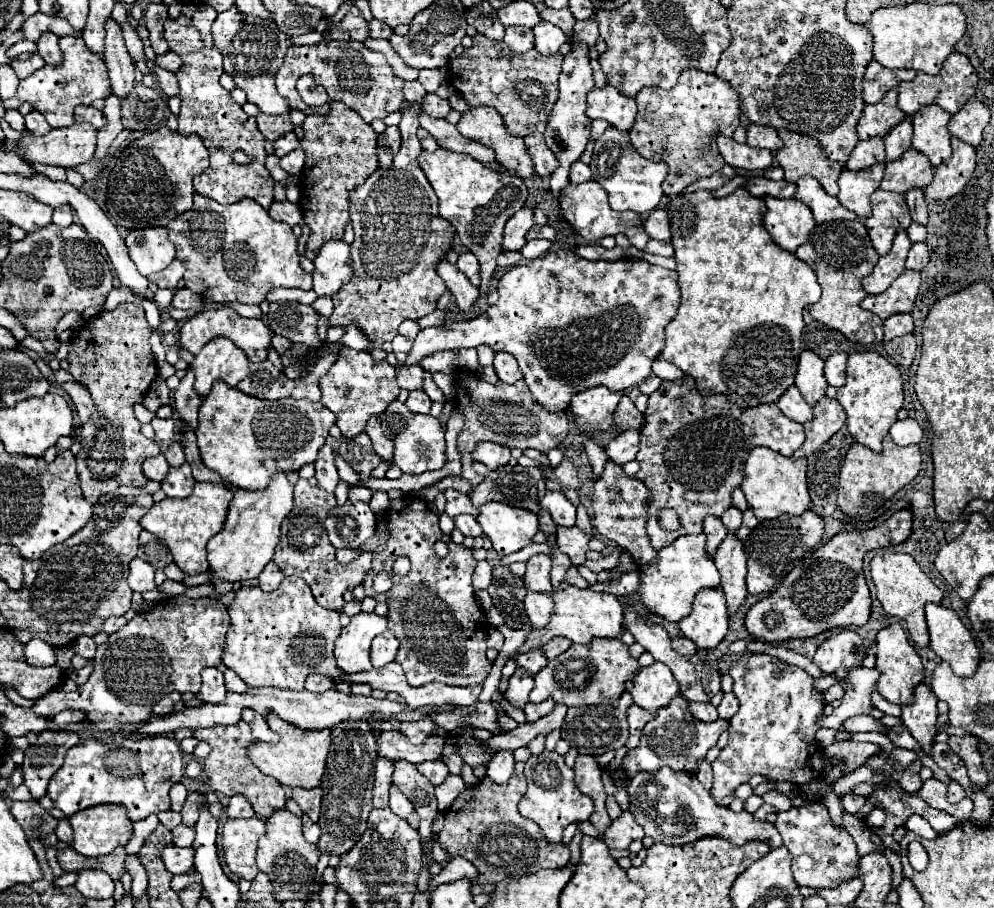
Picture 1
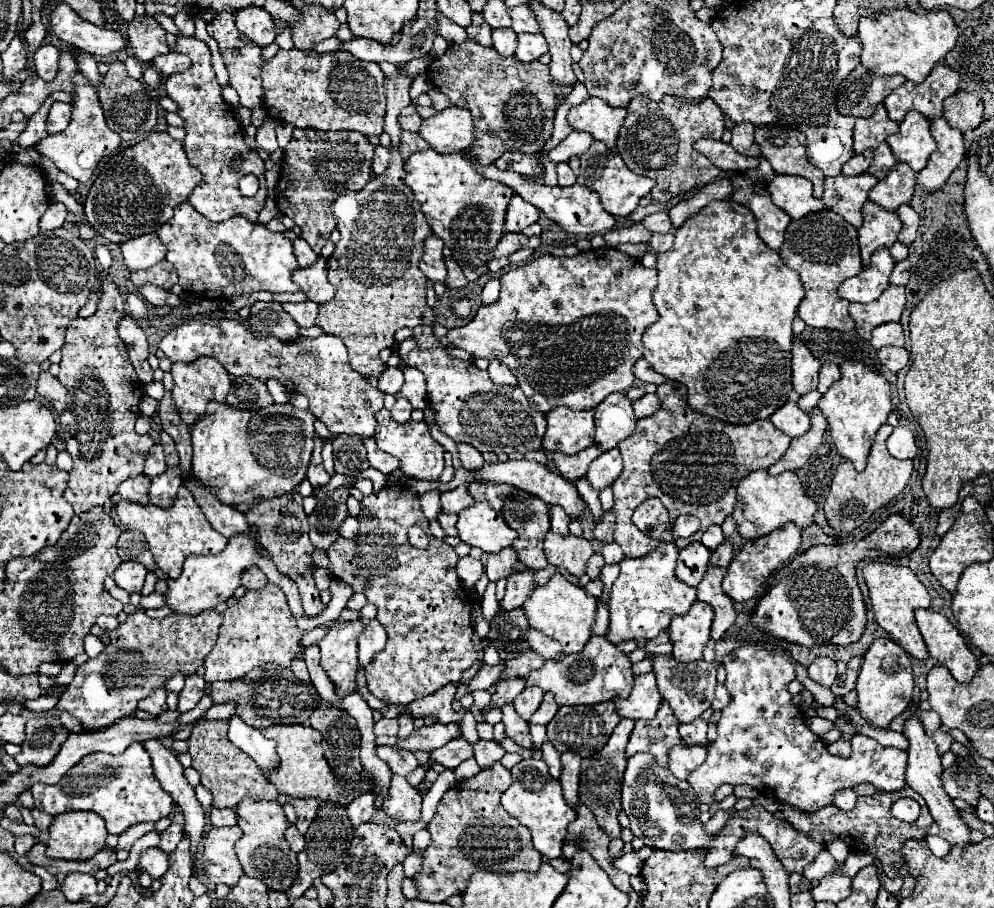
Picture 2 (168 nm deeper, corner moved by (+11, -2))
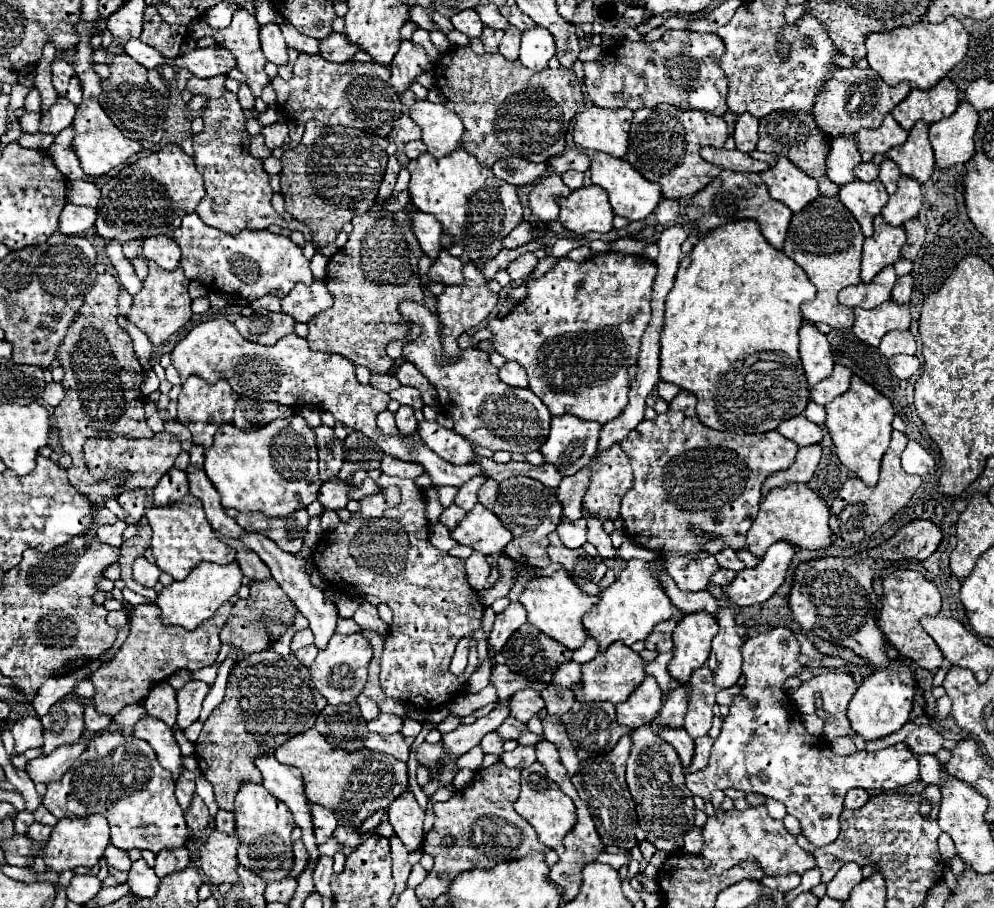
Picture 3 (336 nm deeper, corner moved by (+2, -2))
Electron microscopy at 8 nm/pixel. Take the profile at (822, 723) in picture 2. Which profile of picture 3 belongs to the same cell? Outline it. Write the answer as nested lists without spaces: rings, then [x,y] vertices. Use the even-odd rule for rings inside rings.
[[[804,715],[804,727],[810,731],[810,735],[822,735],[824,721],[818,715]]]

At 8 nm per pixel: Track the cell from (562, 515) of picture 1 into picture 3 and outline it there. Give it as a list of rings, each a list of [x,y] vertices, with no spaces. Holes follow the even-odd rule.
[[[562,519],[556,533],[566,547],[582,547],[586,543],[586,519],[576,519],[574,523],[570,523],[570,519]]]

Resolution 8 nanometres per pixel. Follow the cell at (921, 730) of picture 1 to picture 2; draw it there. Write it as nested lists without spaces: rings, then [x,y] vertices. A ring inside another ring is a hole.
[[[911,715],[911,717],[907,719],[903,735],[909,739],[909,745],[911,745],[909,751],[907,751],[907,753],[909,753],[909,761],[907,761],[907,785],[909,785],[911,789],[915,789],[915,791],[925,799],[931,817],[933,817],[935,823],[939,825],[939,835],[941,835],[947,843],[957,845],[957,847],[969,845],[969,843],[971,843],[971,841],[969,841],[969,831],[971,831],[971,829],[969,829],[969,825],[961,819],[959,809],[953,805],[953,799],[951,799],[951,797],[945,793],[945,789],[943,789],[943,781],[941,781],[943,765],[941,765],[941,757],[939,757],[939,753],[937,753],[937,747],[935,747],[935,743],[933,743],[933,739],[927,737],[927,733],[925,733],[921,721],[919,721],[915,715]]]

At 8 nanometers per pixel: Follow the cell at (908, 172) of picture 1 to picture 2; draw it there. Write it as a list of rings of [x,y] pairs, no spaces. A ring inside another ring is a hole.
[[[897,163],[887,179],[879,181],[873,191],[869,193],[869,199],[883,207],[885,211],[895,211],[899,205],[905,205],[911,201],[915,191],[915,173],[907,163]]]

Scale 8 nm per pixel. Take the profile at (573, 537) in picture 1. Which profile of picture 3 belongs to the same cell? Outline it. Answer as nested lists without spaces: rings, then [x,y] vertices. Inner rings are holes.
[[[550,533],[548,539],[550,539],[548,557],[552,563],[560,563],[576,583],[586,583],[592,579],[596,567],[594,557],[590,557],[582,547],[580,549],[564,547],[556,533]]]

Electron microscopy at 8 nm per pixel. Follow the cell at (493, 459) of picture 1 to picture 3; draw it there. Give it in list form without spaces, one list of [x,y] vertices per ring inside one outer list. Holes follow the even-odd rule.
[[[422,421],[418,423],[418,433],[424,439],[426,447],[450,463],[474,463],[478,457],[474,453],[474,445],[468,439],[462,439],[462,435],[444,429],[438,423]]]

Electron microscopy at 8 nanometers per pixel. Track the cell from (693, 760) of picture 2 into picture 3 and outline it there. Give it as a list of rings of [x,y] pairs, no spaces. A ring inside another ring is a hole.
[[[668,729],[660,737],[676,749],[676,753],[680,755],[682,767],[690,767],[690,759],[694,757],[694,739],[690,739],[686,729]]]

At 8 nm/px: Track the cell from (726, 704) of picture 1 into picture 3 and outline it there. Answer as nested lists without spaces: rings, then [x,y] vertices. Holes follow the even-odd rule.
[[[738,685],[728,687],[728,689],[720,689],[718,695],[716,695],[716,701],[718,701],[718,705],[728,705],[730,707],[734,695],[738,695],[738,693],[740,693],[740,687]]]

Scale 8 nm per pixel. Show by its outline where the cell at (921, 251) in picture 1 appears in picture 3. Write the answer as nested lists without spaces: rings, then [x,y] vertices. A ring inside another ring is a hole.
[[[912,275],[898,277],[898,281],[892,289],[892,299],[896,303],[906,303],[906,301],[910,301],[910,295],[912,295]]]

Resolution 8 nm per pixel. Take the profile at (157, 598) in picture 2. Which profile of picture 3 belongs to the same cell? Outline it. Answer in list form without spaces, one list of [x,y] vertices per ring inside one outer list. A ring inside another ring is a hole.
[[[149,525],[139,526],[137,535],[122,543],[118,562],[121,568],[121,579],[126,582],[126,587],[151,601],[155,601],[158,596],[156,591],[136,583],[131,573],[132,564],[136,557],[143,555],[150,546],[151,536],[152,529]]]

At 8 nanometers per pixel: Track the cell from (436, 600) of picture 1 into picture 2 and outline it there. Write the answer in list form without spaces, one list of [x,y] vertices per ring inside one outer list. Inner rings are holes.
[[[387,483],[379,493],[371,493],[363,497],[361,513],[357,515],[357,519],[359,519],[357,537],[337,539],[327,549],[327,557],[329,557],[329,571],[337,579],[351,585],[353,591],[365,593],[367,601],[377,605],[379,609],[377,619],[387,631],[385,649],[377,653],[373,657],[373,663],[365,667],[369,691],[379,701],[407,705],[413,703],[415,699],[433,695],[447,683],[459,683],[461,673],[475,663],[477,651],[471,643],[471,635],[473,635],[471,603],[455,573],[455,563],[459,559],[455,549],[449,547],[445,541],[435,539],[429,533],[429,521],[421,511],[419,497],[413,495],[409,487],[403,483]],[[411,525],[417,525],[427,533],[429,537],[427,549],[417,549],[409,545],[407,527]]]

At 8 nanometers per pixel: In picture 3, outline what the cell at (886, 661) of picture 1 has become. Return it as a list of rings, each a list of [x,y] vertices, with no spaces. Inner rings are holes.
[[[898,657],[898,659],[892,659],[886,665],[886,669],[880,667],[862,681],[846,711],[848,721],[856,731],[856,735],[862,735],[866,741],[880,739],[898,731],[910,719],[912,701],[916,693],[916,675],[910,665],[912,665],[910,659]]]

